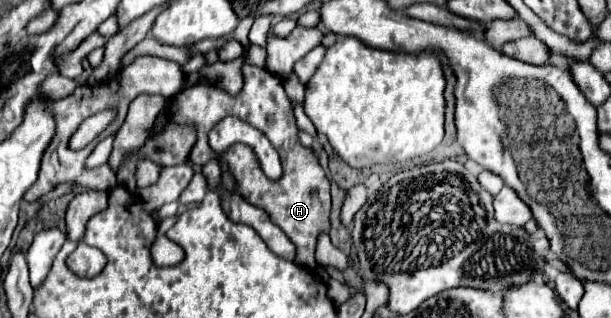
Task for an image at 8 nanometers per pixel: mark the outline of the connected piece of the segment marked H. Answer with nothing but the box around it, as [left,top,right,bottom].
[169,65,331,269]

